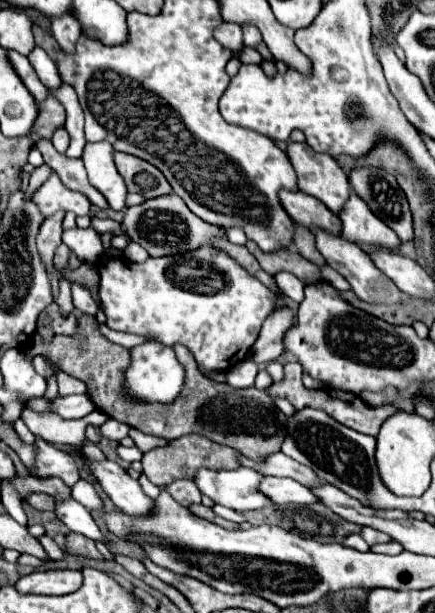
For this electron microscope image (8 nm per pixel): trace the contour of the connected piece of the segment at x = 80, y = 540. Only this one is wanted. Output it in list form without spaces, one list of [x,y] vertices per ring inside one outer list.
[[[70,532],[66,535],[65,550],[67,556],[87,557],[87,559],[97,559],[97,561],[103,561],[103,559],[105,559],[105,557],[97,551],[95,541],[91,541],[91,539],[80,533]]]

